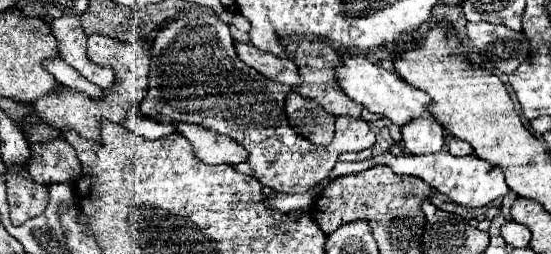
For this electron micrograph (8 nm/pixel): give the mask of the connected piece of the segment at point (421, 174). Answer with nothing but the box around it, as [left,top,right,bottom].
[328,150,508,208]

